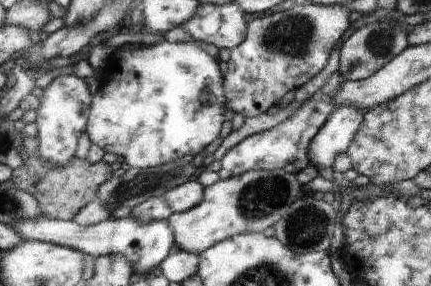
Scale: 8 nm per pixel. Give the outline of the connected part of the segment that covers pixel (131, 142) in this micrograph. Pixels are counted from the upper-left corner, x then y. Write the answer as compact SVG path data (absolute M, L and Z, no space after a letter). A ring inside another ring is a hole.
M164 40L147 47L119 49L110 67L110 80L96 91L92 102L86 131L90 141L105 152L124 157L126 163L137 168L156 167L176 162L184 155L194 157L203 152L219 137L226 119L226 98L219 62L196 42Z

